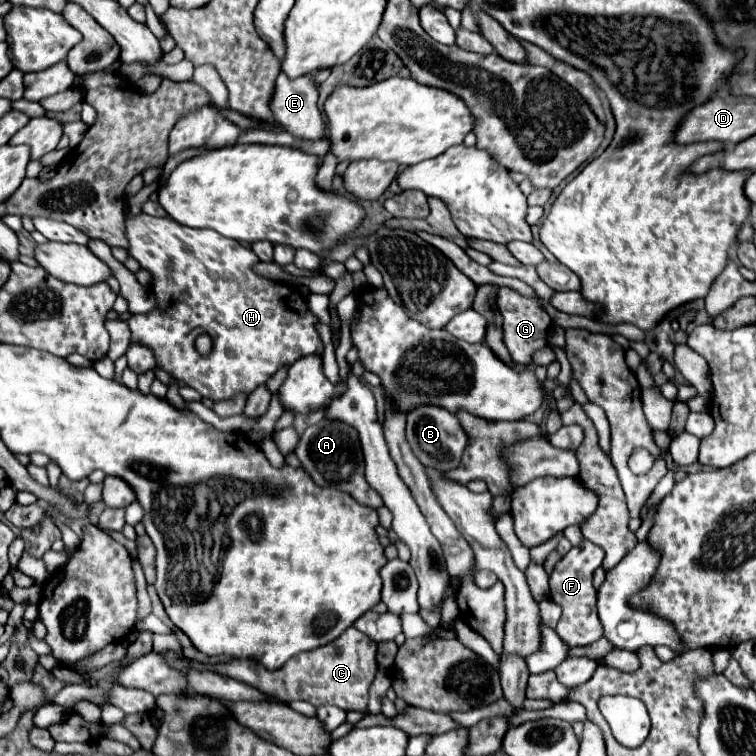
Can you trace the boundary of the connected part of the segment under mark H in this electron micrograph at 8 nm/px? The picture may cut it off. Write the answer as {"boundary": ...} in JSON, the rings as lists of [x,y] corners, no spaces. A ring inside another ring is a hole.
{"boundary":[[[146,213],[126,219],[126,237],[130,241],[128,253],[156,277],[156,281],[152,281],[152,289],[158,299],[154,311],[134,315],[128,321],[132,341],[146,343],[154,351],[156,363],[162,365],[162,369],[196,389],[202,397],[208,397],[216,403],[230,399],[236,393],[252,393],[252,389],[266,383],[278,367],[292,365],[296,359],[310,353],[322,353],[322,339],[314,329],[318,319],[308,311],[306,301],[304,315],[294,311],[284,301],[284,289],[294,287],[252,273],[250,267],[258,263],[258,257],[238,241],[224,239],[210,229],[192,229],[176,223],[174,219],[160,219]],[[202,333],[212,335],[214,341],[212,353],[208,357],[198,355],[194,349],[194,339]]]}

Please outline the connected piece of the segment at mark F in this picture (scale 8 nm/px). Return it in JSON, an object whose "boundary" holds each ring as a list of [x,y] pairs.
{"boundary":[[[582,541],[580,545],[572,547],[562,561],[556,565],[554,573],[550,575],[550,597],[554,603],[562,607],[562,617],[556,625],[556,633],[570,645],[590,645],[598,641],[604,633],[600,619],[598,619],[598,609],[596,609],[596,589],[592,585],[594,571],[602,565],[604,551],[590,541]]]}

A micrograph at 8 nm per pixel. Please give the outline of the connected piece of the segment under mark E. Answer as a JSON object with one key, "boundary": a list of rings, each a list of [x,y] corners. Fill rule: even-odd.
{"boundary":[[[280,71],[280,75],[276,77],[276,87],[270,99],[270,111],[274,115],[274,119],[284,125],[284,129],[296,137],[304,137],[304,139],[322,139],[326,137],[326,125],[322,121],[322,115],[318,111],[318,89],[312,81],[312,75],[308,77],[284,77],[284,73]]]}

